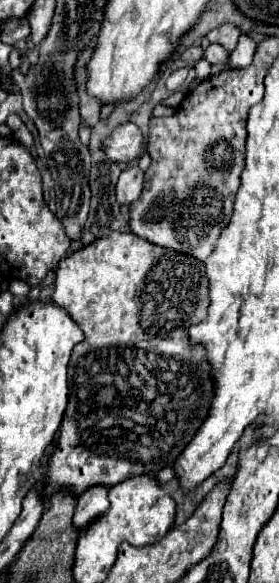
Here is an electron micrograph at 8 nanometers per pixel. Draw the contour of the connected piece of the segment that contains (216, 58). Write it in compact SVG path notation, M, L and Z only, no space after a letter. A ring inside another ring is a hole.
M211 44L205 52L203 52L203 58L209 62L209 64L227 64L229 62L229 54L223 46L219 44Z

